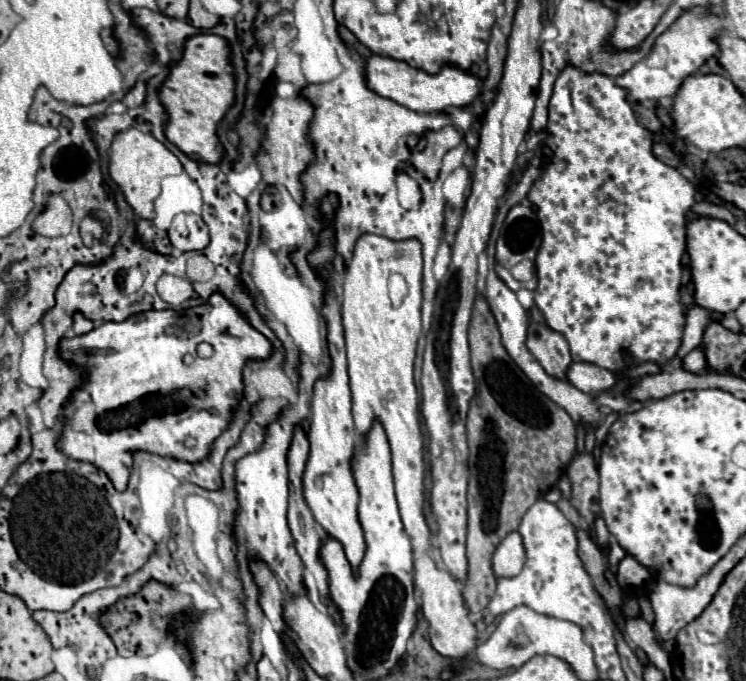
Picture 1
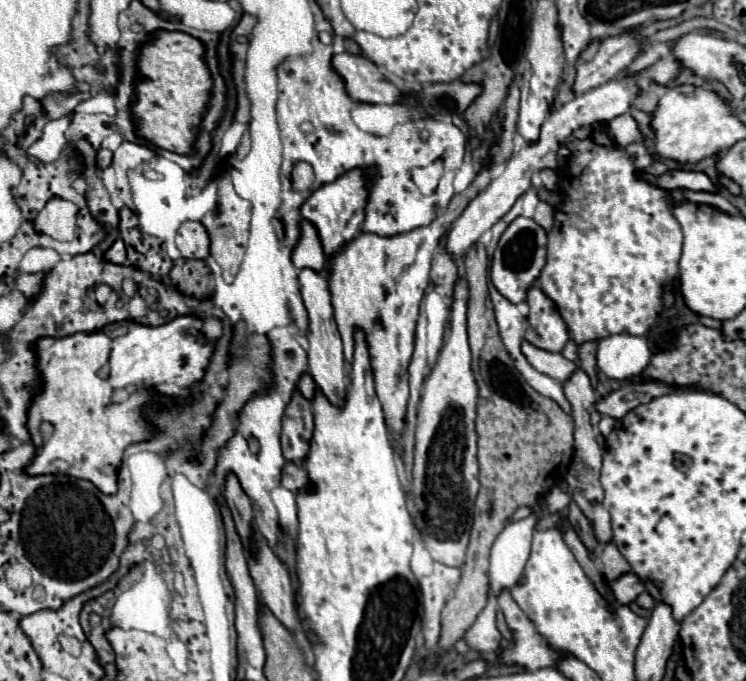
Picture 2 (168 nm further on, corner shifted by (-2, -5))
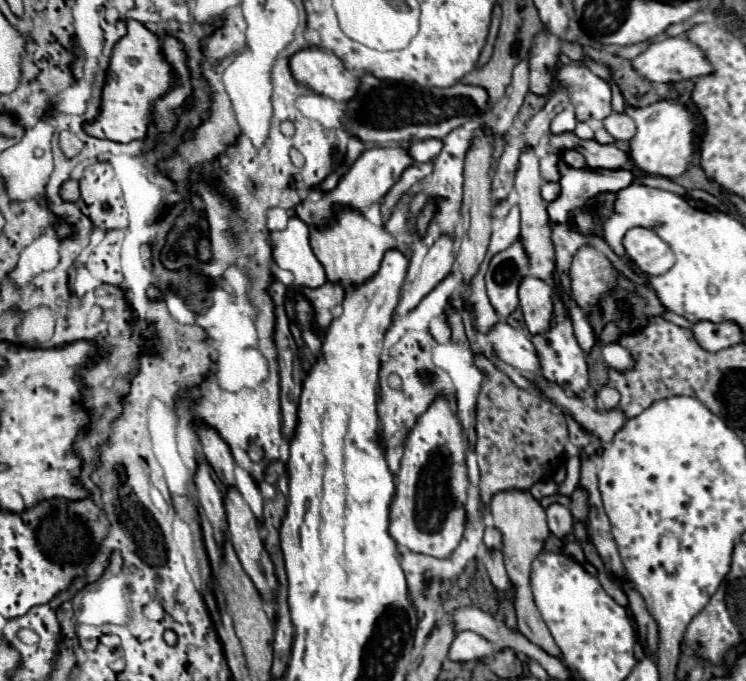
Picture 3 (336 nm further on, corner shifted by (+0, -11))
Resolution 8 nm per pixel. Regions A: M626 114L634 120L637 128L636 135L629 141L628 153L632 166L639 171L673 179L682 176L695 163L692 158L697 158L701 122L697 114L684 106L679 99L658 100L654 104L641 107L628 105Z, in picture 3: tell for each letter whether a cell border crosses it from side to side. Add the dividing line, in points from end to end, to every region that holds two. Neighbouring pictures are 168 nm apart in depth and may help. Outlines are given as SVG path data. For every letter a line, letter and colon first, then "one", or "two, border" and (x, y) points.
A: one

